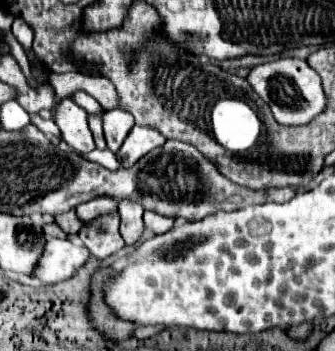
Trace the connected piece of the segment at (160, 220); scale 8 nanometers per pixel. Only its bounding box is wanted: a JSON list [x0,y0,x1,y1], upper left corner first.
[144,211,174,235]

